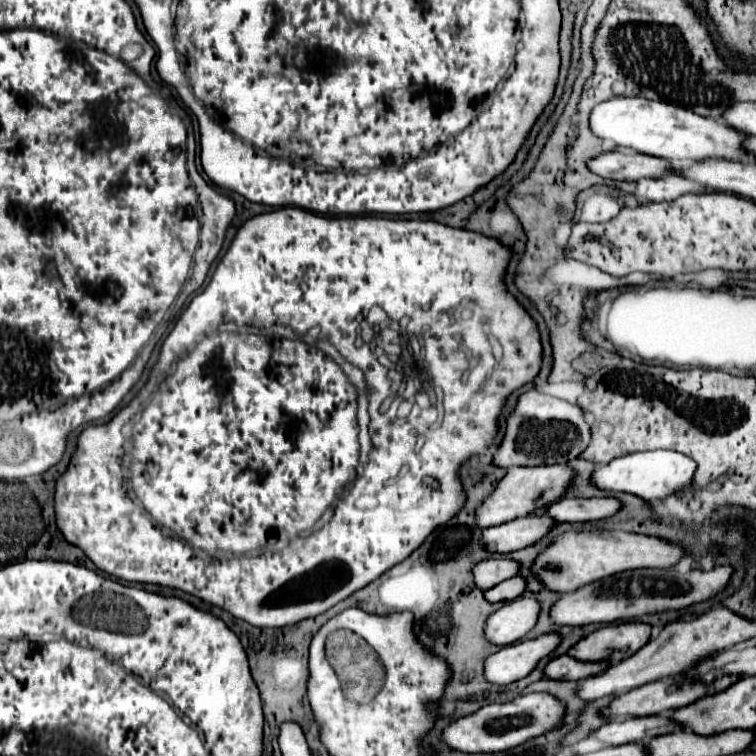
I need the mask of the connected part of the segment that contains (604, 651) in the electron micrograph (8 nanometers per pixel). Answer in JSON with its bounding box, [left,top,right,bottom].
[568,623,652,665]

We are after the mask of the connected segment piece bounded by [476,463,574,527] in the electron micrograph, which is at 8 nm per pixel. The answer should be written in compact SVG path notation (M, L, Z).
M544 465L544 467L512 467L508 475L496 485L496 491L478 507L476 523L480 527L494 527L518 517L528 517L534 511L548 507L550 503L566 497L570 483L574 479L574 469L570 465Z

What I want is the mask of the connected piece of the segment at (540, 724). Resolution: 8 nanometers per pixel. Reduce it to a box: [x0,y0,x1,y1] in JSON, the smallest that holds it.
[442,693,566,753]

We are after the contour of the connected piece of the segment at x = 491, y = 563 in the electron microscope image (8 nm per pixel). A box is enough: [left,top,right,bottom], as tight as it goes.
[472,557,520,591]

